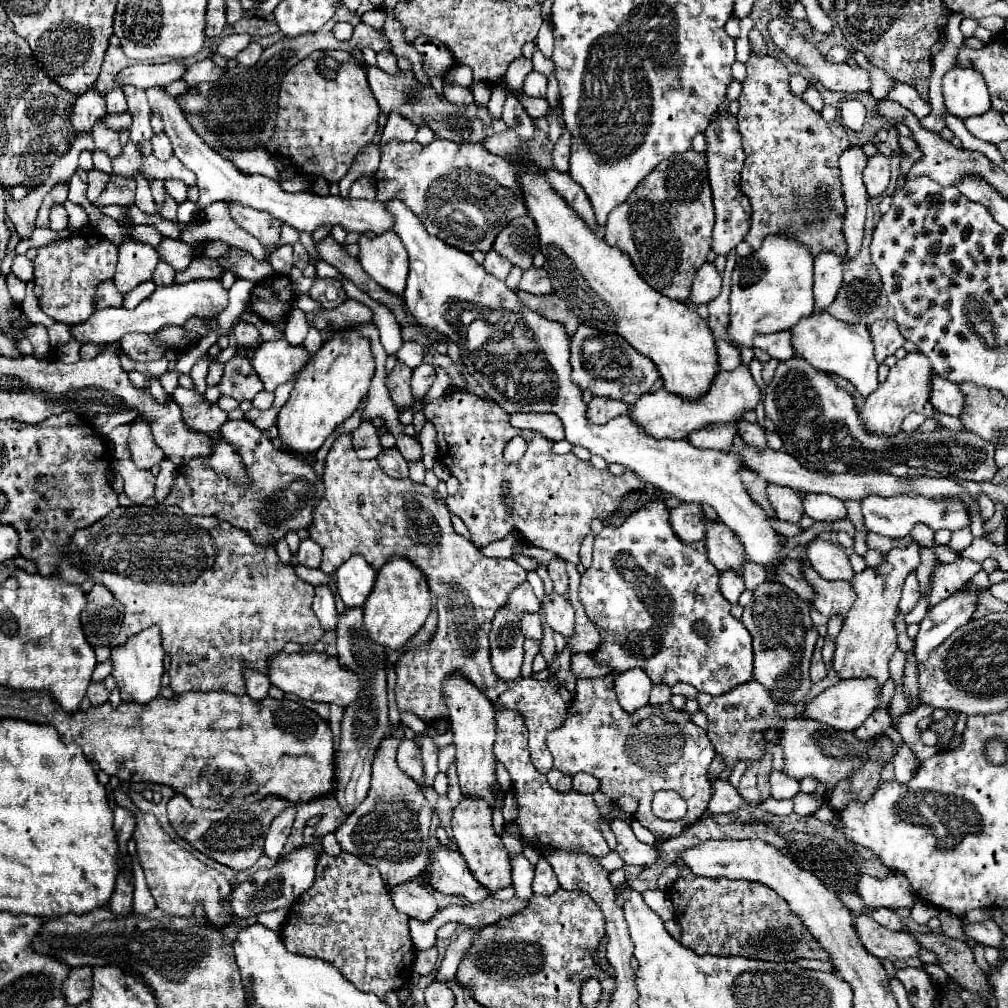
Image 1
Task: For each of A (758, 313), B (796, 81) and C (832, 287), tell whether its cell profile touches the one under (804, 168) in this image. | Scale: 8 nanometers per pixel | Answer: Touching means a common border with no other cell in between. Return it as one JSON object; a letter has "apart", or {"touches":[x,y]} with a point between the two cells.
{"A":{"touches":[787,234]},"B":{"touches":[790,87]},"C":{"touches":[830,252]}}

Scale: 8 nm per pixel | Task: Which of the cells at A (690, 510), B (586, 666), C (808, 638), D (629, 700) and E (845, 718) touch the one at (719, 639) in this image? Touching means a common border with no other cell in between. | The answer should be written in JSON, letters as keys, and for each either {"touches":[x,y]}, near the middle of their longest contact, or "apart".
{"A":{"touches":[674,533]},"B":{"touches":[602,663]},"C":{"touches":[752,645]},"D":{"touches":[641,669]},"E":"apart"}

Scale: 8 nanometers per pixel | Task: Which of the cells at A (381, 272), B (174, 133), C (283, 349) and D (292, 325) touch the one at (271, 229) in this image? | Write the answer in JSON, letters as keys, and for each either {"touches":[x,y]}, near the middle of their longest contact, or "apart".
{"A":"apart","B":{"touches":[257,209]},"C":"apart","D":"apart"}

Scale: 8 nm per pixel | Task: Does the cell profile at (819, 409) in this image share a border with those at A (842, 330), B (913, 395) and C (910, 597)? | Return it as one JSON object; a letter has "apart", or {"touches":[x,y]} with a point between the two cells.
{"A":{"touches":[813,366]},"B":{"touches":[872,431]},"C":"apart"}

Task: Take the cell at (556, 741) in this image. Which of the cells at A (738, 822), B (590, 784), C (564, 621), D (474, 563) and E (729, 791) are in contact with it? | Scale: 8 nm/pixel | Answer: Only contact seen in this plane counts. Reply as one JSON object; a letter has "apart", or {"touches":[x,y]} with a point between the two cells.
{"A":{"touches":[684,831]},"B":{"touches":[591,775]},"C":"apart","D":{"touches":[562,723]},"E":{"touches":[709,798]}}

